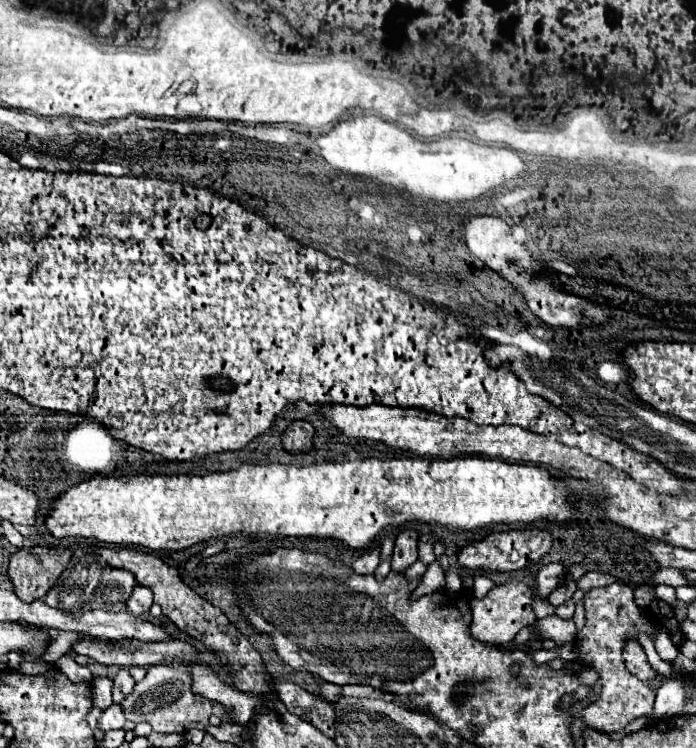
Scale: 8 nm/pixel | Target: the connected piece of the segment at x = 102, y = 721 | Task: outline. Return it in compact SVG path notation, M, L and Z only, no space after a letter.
M113 704L113 706L109 706L109 708L101 714L97 728L99 728L101 732L109 732L109 730L119 730L119 728L123 728L123 724L125 724L125 716L121 714L121 708L119 708L117 704Z

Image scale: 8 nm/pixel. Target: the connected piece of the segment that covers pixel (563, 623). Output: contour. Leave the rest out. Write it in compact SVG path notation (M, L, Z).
M557 614L545 616L545 618L537 620L535 624L528 626L528 628L535 630L539 634L539 640L551 639L557 644L565 644L565 642L573 640L575 634L577 634L573 618L563 620Z

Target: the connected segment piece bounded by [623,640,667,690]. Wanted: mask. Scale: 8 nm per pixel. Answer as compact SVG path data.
M629 640L623 648L623 658L625 658L625 666L629 672L633 672L639 680L643 680L645 684L653 686L653 690L657 690L665 680L667 676L663 674L657 674L649 662L647 662L647 656L645 656L645 650L641 648L641 644L637 640Z

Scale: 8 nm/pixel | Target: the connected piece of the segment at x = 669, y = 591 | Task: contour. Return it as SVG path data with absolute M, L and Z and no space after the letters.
M655 586L655 598L661 598L667 604L675 604L675 590L671 586Z

